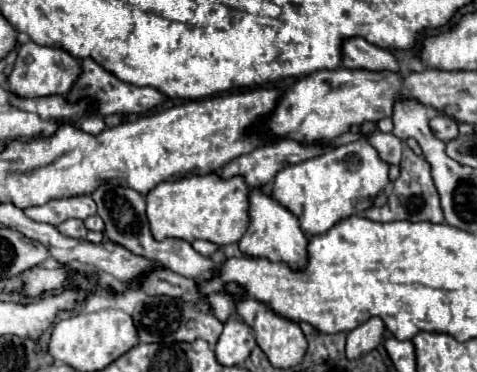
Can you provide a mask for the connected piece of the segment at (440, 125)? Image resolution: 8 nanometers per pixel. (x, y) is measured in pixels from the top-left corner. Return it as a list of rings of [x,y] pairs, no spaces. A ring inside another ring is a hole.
[[[437,114],[437,116],[431,118],[431,130],[443,142],[451,142],[451,140],[455,140],[459,136],[457,122],[453,118],[445,118],[441,114]]]

